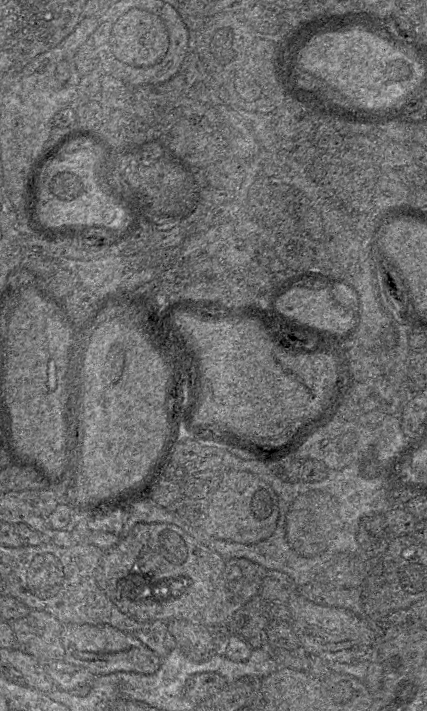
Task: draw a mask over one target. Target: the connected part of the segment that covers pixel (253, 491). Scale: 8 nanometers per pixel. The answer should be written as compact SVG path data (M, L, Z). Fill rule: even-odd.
M223 470L221 483L206 509L202 531L210 539L251 544L270 537L278 518L277 495L265 481L248 471Z

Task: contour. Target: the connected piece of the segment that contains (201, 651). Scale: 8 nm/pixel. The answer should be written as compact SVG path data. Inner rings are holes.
M170 620L167 630L174 637L177 647L192 661L204 662L215 655L212 630L200 621Z

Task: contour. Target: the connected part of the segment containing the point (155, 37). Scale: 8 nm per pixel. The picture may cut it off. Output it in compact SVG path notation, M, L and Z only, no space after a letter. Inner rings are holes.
M131 9L114 23L110 34L110 47L115 57L127 65L153 66L161 61L168 50L168 31L158 15L142 9Z

